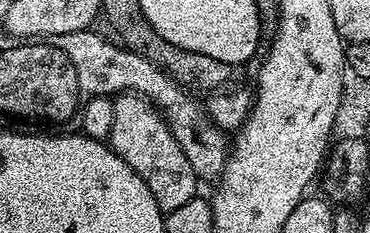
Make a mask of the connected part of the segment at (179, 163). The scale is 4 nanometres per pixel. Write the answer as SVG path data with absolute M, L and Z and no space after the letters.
M130 91L118 94L114 103L113 131L109 138L111 150L125 159L125 163L129 163L129 167L133 167L141 179L145 179L145 187L153 191L153 199L157 199L164 214L176 211L177 207L195 199L195 172L193 167L189 167L189 159L185 159L181 143L177 143L170 127L163 120L163 114L146 97Z

